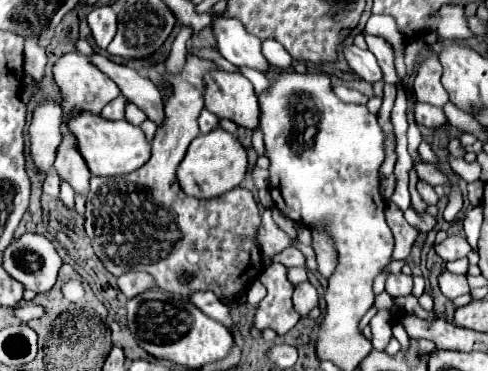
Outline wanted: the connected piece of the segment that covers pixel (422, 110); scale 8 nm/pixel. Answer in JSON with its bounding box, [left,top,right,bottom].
[415,102,447,128]

